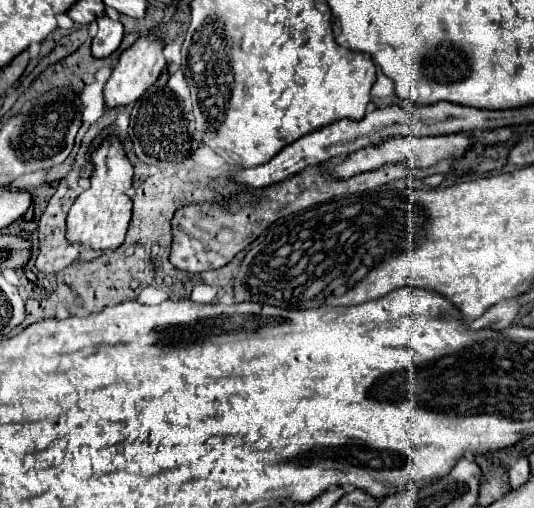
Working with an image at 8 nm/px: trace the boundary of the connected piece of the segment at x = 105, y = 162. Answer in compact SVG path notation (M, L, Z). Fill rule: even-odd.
M117 137L107 139L91 157L95 171L91 177L91 187L87 191L83 191L73 207L69 209L67 215L67 241L69 243L79 243L79 245L89 245L91 249L99 249L99 251L115 251L123 241L125 241L125 233L129 227L129 219L131 219L131 199L127 197L127 189L131 187L131 179L133 179L133 165L129 163L129 159L125 157L125 151L119 143Z

